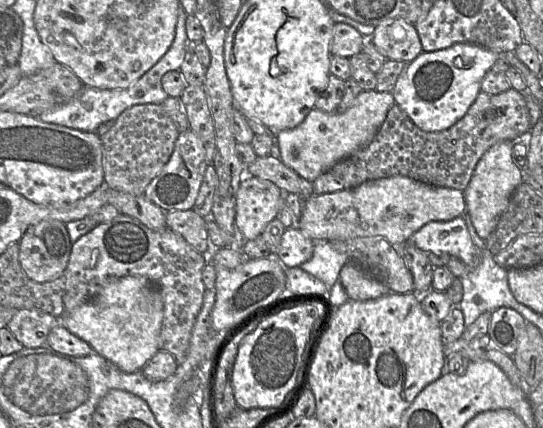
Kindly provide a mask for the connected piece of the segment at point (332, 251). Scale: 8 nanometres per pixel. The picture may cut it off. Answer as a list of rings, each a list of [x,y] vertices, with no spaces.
[[[314,241],[312,257],[300,264],[300,268],[321,280],[330,290],[338,280],[342,266],[349,256],[337,251],[329,241]]]

